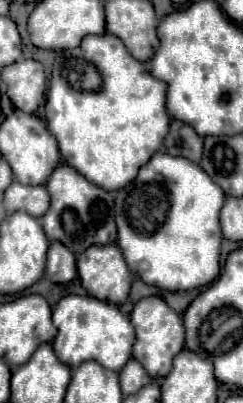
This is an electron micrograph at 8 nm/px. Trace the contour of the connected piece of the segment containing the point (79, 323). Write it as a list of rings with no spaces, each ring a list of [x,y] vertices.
[[[63,296],[53,310],[53,324],[59,334],[53,340],[53,350],[61,362],[75,368],[85,360],[95,360],[107,370],[121,370],[131,358],[131,346],[135,342],[135,330],[127,316],[117,306],[101,302],[93,296]]]

